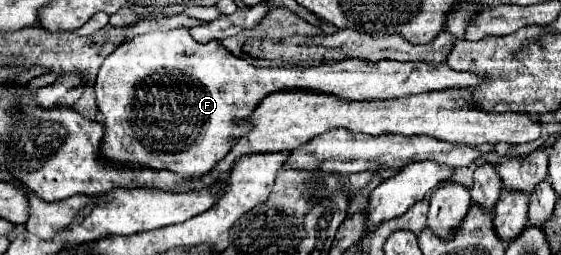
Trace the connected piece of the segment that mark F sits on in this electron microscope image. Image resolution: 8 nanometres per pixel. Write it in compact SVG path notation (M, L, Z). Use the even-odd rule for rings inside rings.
M176 28L176 30L154 30L148 32L144 36L136 36L130 42L120 44L102 64L94 90L96 90L96 104L98 104L98 114L100 114L100 122L104 126L104 136L102 136L102 144L100 144L100 158L104 162L112 162L114 166L130 166L130 168L152 168L152 170L170 170L180 174L182 178L194 178L194 176L202 176L208 170L212 170L232 148L232 144L236 140L240 140L246 132L248 126L242 126L240 122L252 116L254 108L260 104L260 100L272 92L278 90L318 90L318 92L326 92L326 94L334 94L338 98L346 98L346 100L378 100L378 98L400 98L400 96L410 96L410 94L420 94L420 92L432 92L432 90L442 90L442 88L466 88L466 90L476 90L480 86L480 78L470 72L458 72L452 70L446 64L426 64L426 62L392 62L392 60L384 60L384 62L364 62L364 60L342 60L342 62L324 62L324 64L316 64L316 66L286 66L286 68L256 68L252 64L246 62L246 58L234 56L230 54L224 46L216 44L216 42L208 42L208 44L198 44L190 34L188 28Z

